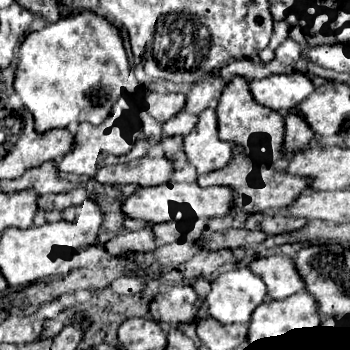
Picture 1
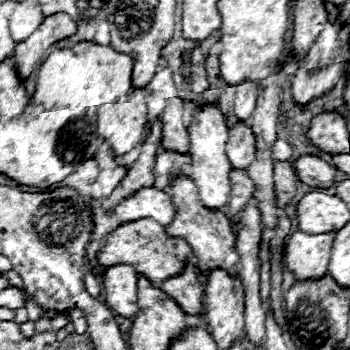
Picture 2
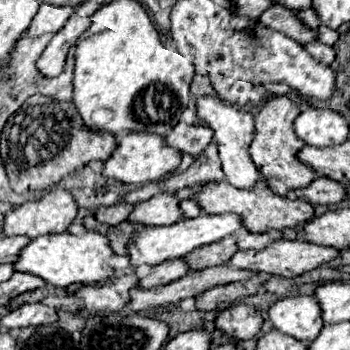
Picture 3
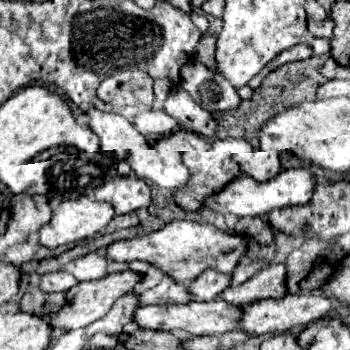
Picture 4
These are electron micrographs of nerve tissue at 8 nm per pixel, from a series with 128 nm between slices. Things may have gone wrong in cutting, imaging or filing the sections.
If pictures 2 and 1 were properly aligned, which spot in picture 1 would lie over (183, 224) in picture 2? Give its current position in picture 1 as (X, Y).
(218, 164)

